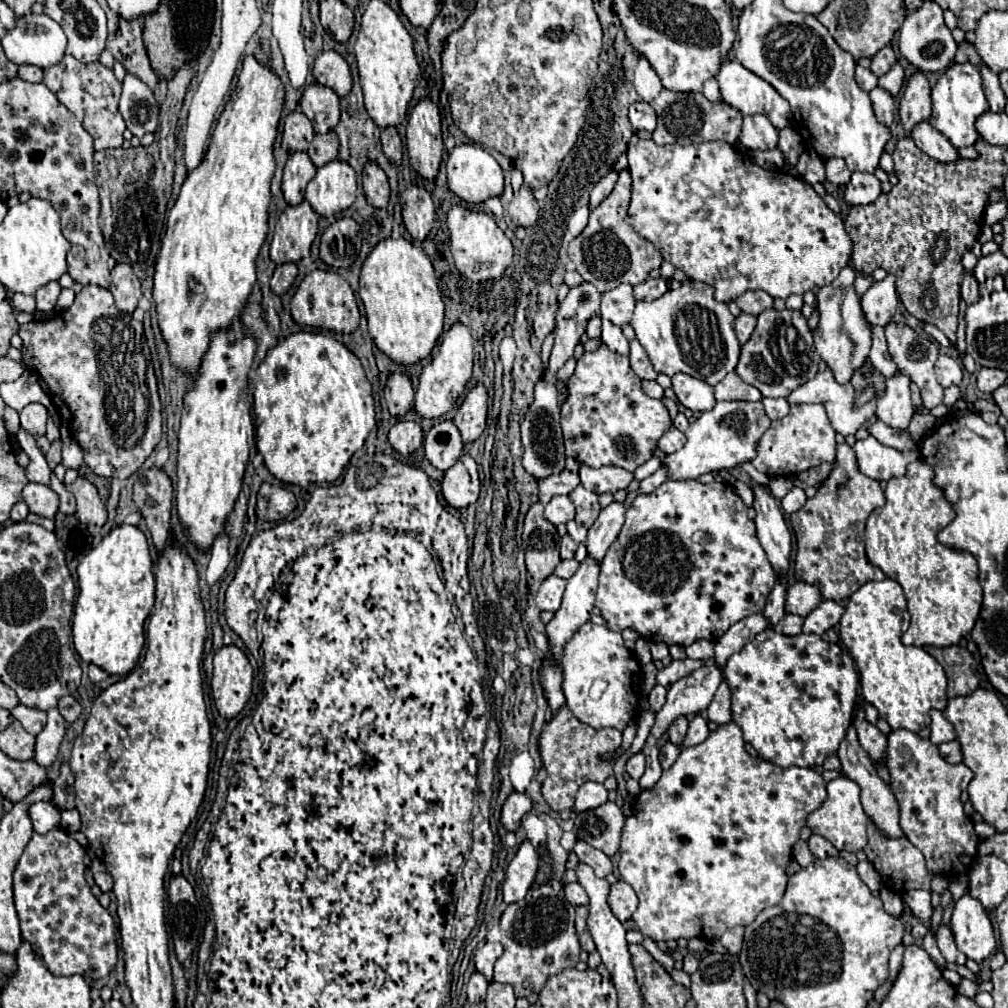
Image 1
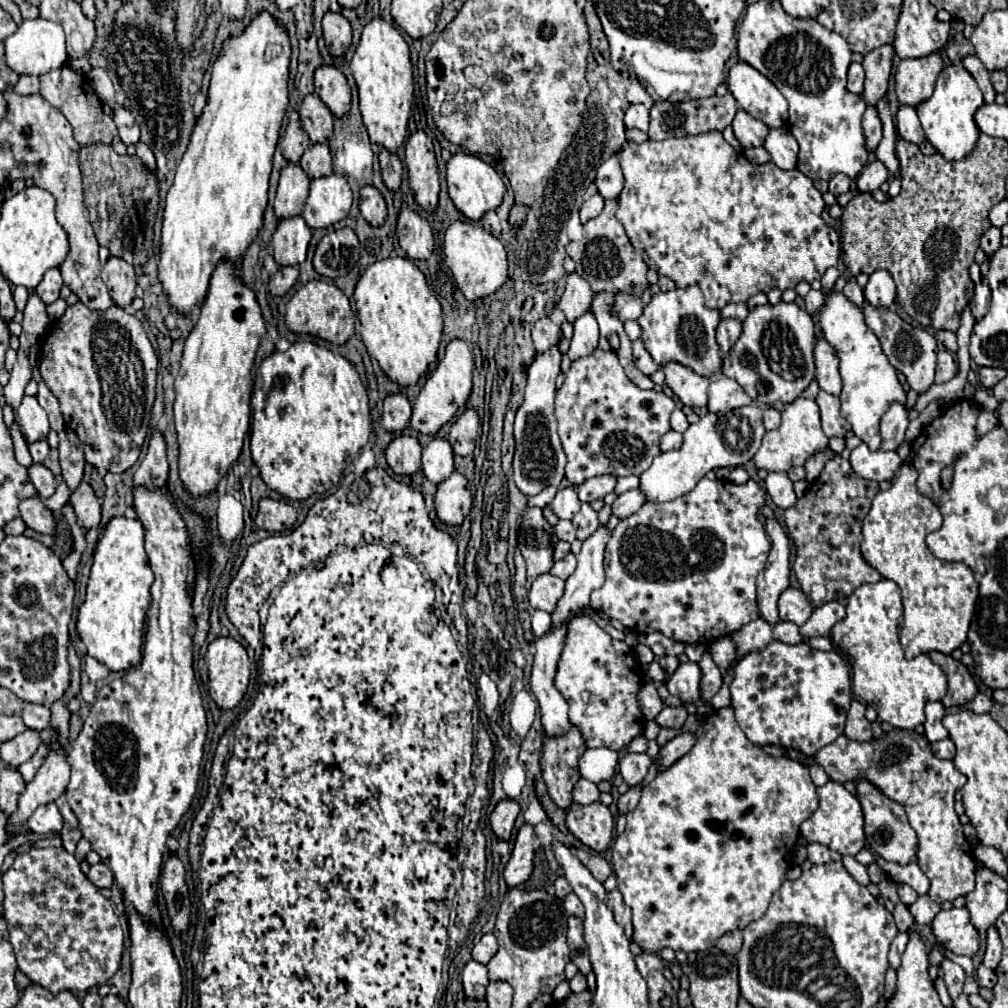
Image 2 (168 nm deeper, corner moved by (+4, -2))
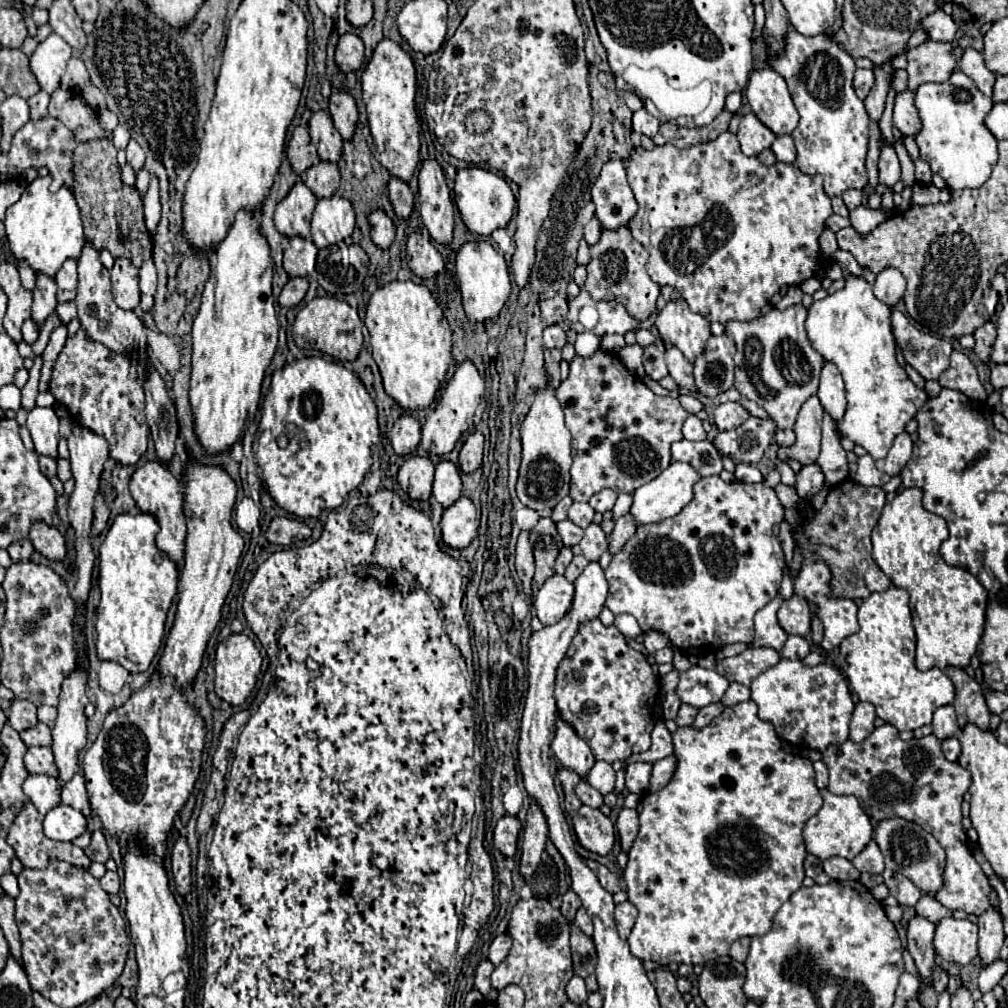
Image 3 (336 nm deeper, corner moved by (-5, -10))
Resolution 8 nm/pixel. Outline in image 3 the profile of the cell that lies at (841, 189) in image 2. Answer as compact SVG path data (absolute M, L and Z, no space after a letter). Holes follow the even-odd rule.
M846 190L846 192L842 194L842 198L844 198L844 204L846 204L850 210L854 210L854 208L858 208L858 206L862 204L862 190Z

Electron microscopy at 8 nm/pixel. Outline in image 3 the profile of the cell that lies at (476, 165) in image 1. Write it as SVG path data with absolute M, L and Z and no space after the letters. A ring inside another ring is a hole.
M476 166L464 168L456 174L454 200L456 200L456 206L460 208L460 216L466 228L478 236L490 236L494 230L506 228L506 224L510 222L514 214L514 206L516 206L516 198L510 186L506 184L506 180L498 174L492 174L490 170L476 168Z

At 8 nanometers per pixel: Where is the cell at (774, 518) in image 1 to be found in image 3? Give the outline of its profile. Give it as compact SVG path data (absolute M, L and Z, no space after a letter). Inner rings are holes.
M776 596L770 604L766 604L766 608L758 610L758 614L754 618L754 624L756 624L754 642L752 642L754 648L768 646L768 648L774 648L780 654L780 650L786 642L786 632L782 630L782 626L776 620L776 612L778 612L780 604L782 604L782 598Z

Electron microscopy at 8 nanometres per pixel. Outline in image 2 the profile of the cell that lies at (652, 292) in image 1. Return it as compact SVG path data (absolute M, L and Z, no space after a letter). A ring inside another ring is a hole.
M619 292L615 296L615 308L613 310L621 320L637 320L643 312L643 300L641 300L641 296Z

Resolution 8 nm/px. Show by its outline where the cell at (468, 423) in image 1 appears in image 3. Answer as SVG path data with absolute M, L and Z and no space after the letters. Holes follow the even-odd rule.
M472 432L466 438L466 442L460 450L460 470L464 474L470 474L470 472L480 468L480 464L482 464L482 446L484 446L482 432Z

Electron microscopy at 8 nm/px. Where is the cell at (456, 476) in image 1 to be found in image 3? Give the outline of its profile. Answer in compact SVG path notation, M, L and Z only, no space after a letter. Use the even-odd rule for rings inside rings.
M460 498L458 504L452 504L444 510L440 528L442 528L442 540L446 546L462 550L466 548L476 536L478 536L478 516L476 508L468 498Z

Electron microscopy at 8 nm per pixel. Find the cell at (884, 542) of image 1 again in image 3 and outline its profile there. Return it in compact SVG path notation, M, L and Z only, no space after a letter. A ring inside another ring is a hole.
M904 488L892 502L886 502L880 522L872 532L872 556L892 584L910 594L910 610L918 638L916 668L962 668L970 664L982 638L986 590L968 570L952 568L942 560L940 544L948 538L946 520L926 512L920 494L920 488Z

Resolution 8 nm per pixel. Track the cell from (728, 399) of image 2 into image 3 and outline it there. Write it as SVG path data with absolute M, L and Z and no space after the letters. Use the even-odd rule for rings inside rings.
M726 402L726 404L720 404L716 406L714 410L714 424L718 430L732 430L732 428L738 428L742 422L746 422L748 418L748 410L738 404L738 402Z

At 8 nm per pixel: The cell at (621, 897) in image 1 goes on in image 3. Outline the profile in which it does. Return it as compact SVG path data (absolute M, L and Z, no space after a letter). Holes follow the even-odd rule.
M622 902L622 904L616 906L616 916L614 916L614 920L616 920L616 928L618 928L620 938L626 940L626 938L630 936L630 930L632 930L632 926L634 926L636 914L638 914L638 910L636 910L634 904L630 904L630 902Z

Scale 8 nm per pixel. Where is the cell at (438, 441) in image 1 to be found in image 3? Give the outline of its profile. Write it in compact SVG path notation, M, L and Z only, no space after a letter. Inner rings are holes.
M442 460L436 466L436 476L434 476L434 490L432 496L436 502L444 508L452 506L460 496L462 496L462 482L460 482L460 472L450 460Z

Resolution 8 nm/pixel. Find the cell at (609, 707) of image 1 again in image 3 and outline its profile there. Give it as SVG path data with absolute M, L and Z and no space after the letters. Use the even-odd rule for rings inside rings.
M598 618L584 622L570 642L570 648L556 668L556 706L560 718L574 728L574 732L592 748L596 760L612 764L614 760L626 760L632 754L650 748L650 732L654 728L654 706L660 694L660 682L648 664L646 656L634 650L626 636L616 626L604 626Z

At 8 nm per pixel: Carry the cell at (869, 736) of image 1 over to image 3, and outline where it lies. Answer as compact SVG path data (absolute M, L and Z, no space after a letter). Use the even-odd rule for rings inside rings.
M858 702L850 720L850 740L862 742L866 736L870 736L870 732L874 730L874 720L874 706L870 702Z

